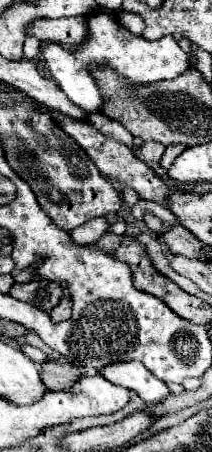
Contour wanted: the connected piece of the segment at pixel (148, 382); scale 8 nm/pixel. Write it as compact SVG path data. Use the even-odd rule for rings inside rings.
M117 361L99 371L113 385L121 385L133 389L147 405L155 405L157 401L169 395L169 389L163 381L159 381L149 369L145 369L137 361Z

